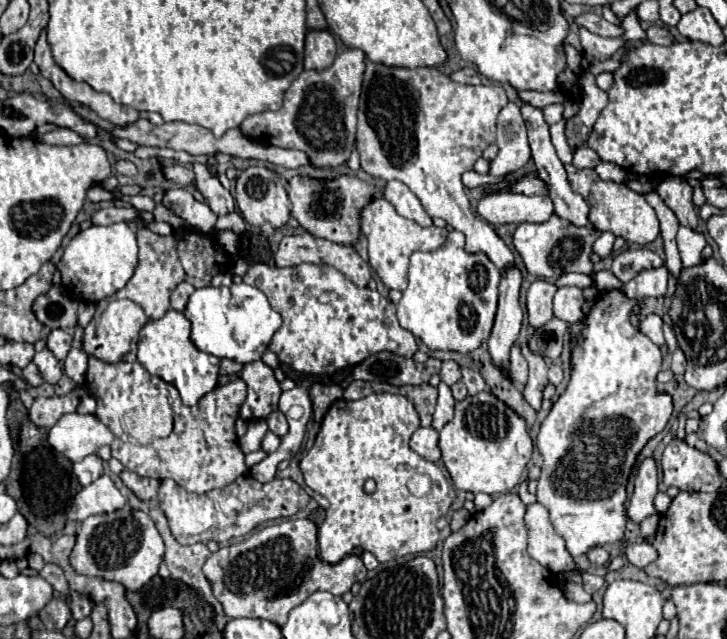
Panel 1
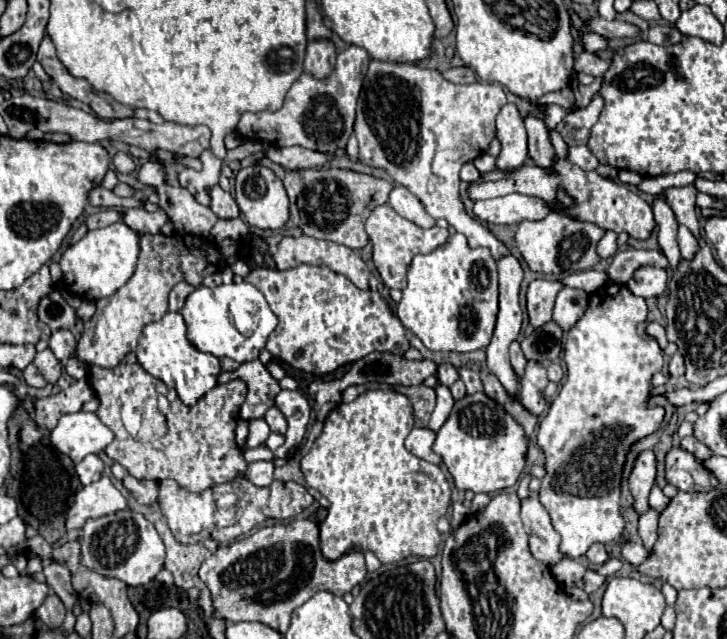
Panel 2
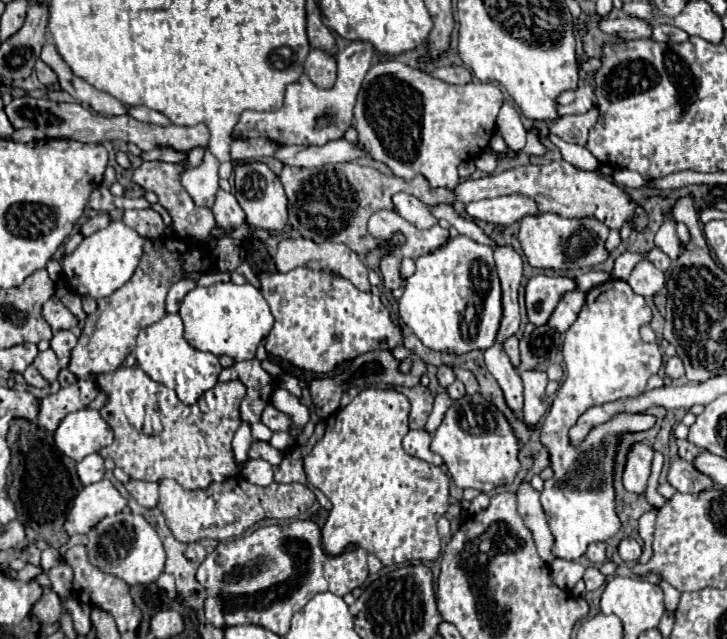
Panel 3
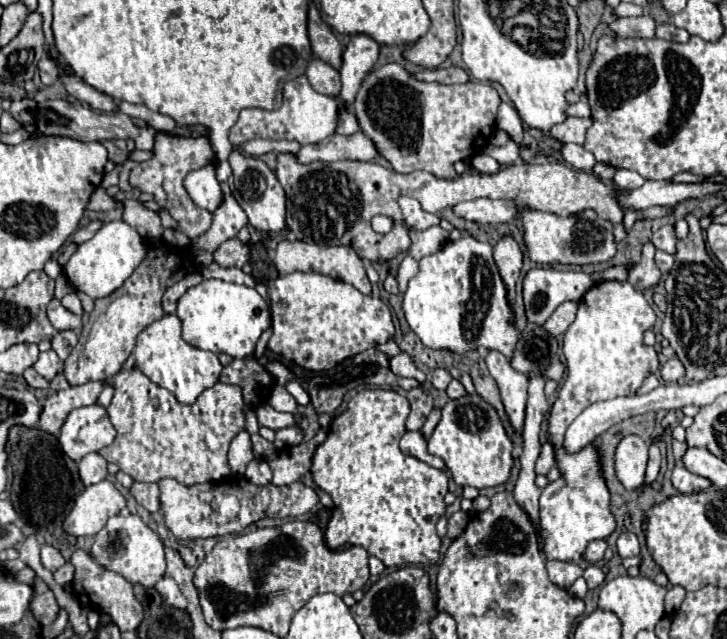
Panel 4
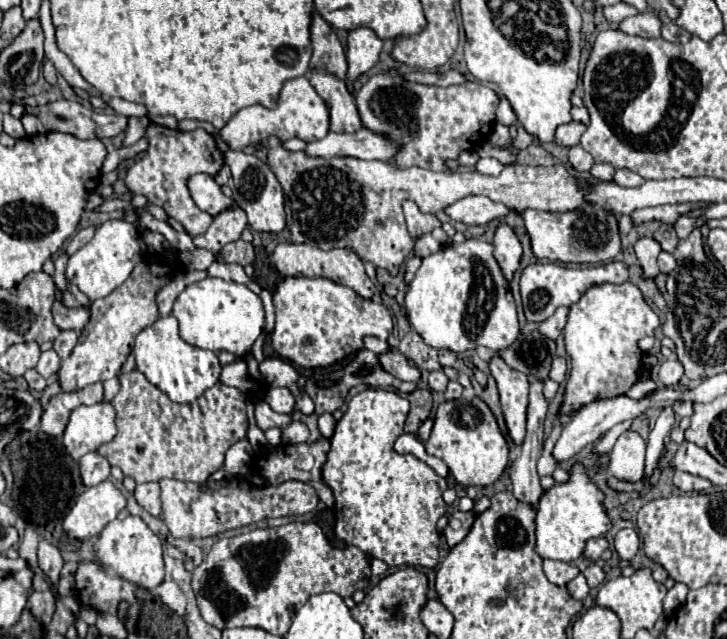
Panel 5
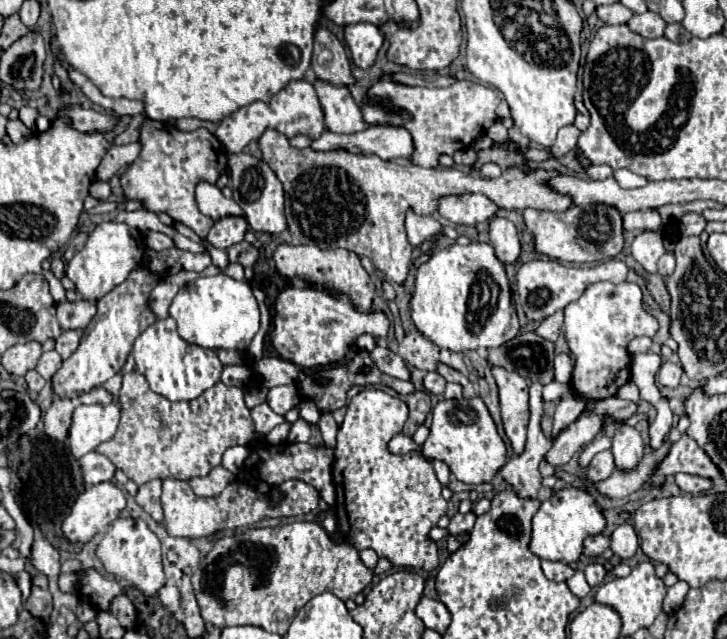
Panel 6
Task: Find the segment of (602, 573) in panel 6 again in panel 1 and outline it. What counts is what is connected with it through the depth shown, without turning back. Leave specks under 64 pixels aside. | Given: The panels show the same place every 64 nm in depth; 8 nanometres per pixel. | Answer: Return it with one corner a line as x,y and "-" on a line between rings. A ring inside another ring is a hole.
584,572
582,574
582,580
584,580
584,590
588,594
594,594
598,588
604,586
604,578
602,576
596,576
596,574
590,574
590,572

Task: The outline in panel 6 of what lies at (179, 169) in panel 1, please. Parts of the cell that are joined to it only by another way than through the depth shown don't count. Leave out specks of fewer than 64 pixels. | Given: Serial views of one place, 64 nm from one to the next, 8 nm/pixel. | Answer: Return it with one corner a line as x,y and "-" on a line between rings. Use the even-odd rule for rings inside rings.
198,184
196,202
200,206
200,212
210,216
212,220
226,216
244,216
244,210
234,200
224,198
220,188
216,188
214,184

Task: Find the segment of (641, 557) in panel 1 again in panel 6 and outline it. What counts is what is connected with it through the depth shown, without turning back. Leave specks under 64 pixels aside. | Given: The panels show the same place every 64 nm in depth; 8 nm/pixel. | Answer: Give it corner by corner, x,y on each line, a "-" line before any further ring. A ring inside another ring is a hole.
630,524
618,526
618,528
612,532
610,542
612,542
612,544
610,544
610,550
612,550
616,556
620,556
622,560
632,558
634,552
636,552
636,548
638,548
638,536
636,536
636,532
634,532
634,528
632,528

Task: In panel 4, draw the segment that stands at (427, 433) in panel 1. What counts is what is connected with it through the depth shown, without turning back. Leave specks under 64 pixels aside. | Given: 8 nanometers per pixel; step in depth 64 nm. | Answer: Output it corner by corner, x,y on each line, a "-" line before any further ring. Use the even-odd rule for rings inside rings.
406,432
406,434
400,438
400,450
402,450
404,454
410,454
410,456
426,462
428,466
434,466
434,468
438,468
438,470
446,470
444,460
440,460
438,456
428,454
428,450
426,450
426,438
422,436
422,432

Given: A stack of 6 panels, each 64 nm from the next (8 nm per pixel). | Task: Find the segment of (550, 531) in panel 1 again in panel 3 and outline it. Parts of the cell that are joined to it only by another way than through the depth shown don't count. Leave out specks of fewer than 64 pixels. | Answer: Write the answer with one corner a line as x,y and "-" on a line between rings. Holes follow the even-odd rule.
522,482
516,490
516,500
518,500
518,512
524,518
524,524
532,530
536,550
540,558
550,564
554,560
552,556
552,532
546,524
544,510
540,506
540,492
530,486
530,482

